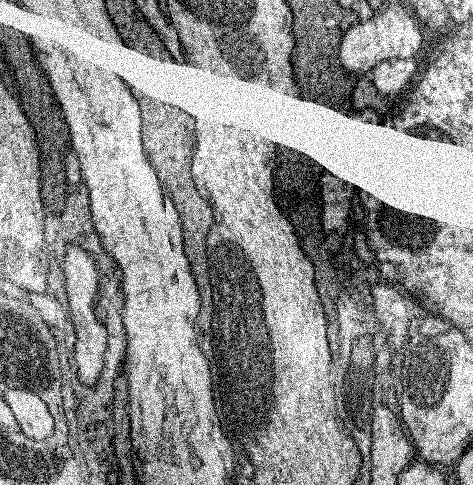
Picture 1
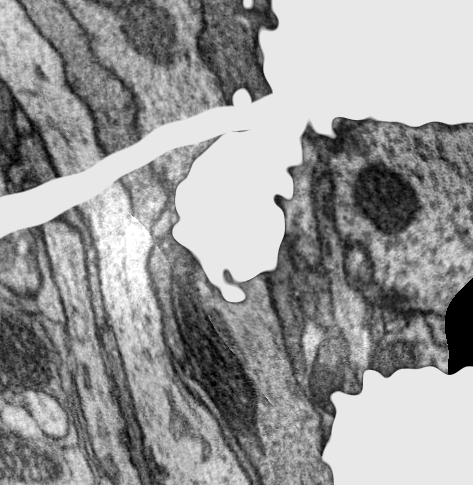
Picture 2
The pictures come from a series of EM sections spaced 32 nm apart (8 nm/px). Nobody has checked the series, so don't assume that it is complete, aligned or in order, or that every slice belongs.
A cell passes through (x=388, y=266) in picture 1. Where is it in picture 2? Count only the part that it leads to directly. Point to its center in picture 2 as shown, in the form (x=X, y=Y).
(x=357, y=265)

